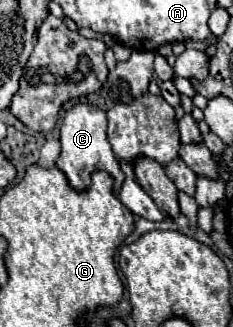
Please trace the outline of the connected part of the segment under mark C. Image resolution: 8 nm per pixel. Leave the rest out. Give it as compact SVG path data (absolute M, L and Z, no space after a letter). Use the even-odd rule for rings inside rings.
M77 103L71 109L67 109L65 117L63 117L63 125L61 125L61 157L57 159L57 167L67 175L69 183L75 189L85 189L91 183L91 173L95 169L105 169L113 175L115 179L115 193L121 189L125 175L119 169L119 163L113 155L113 149L109 147L109 139L107 139L107 113L91 103Z

